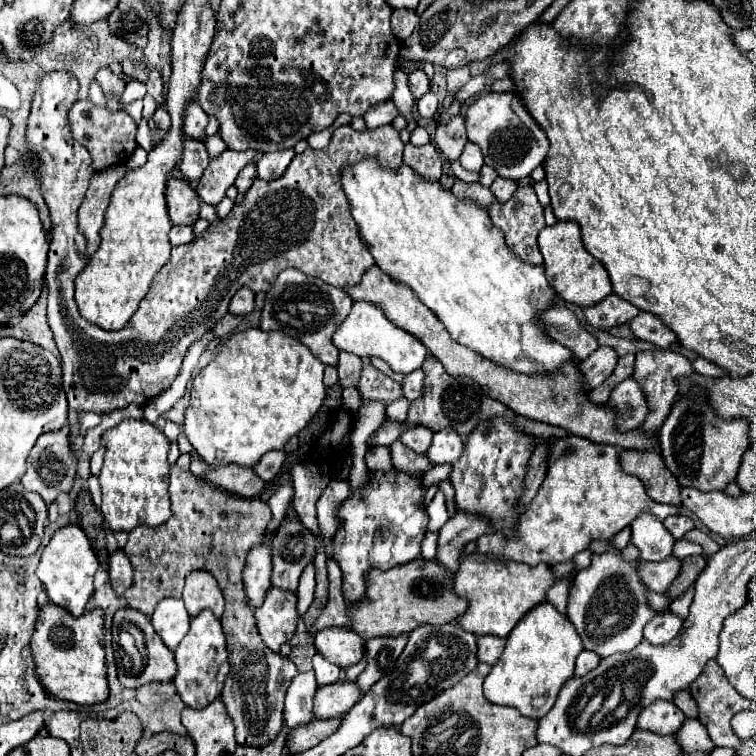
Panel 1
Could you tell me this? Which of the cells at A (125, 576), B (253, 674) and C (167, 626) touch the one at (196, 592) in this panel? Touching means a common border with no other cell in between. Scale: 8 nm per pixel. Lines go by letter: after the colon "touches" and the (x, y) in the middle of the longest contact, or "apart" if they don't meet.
A: apart
B: touches (215, 581)
C: touches (186, 608)

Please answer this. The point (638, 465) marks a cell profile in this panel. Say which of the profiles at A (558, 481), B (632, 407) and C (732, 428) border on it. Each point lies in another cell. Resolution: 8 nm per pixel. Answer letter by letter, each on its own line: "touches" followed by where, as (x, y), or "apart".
A: touches (638, 478)
B: apart
C: touches (668, 469)

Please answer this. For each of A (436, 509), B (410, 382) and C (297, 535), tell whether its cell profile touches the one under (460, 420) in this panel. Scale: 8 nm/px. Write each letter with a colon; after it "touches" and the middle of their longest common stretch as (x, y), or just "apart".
A: apart
B: touches (422, 384)
C: apart

